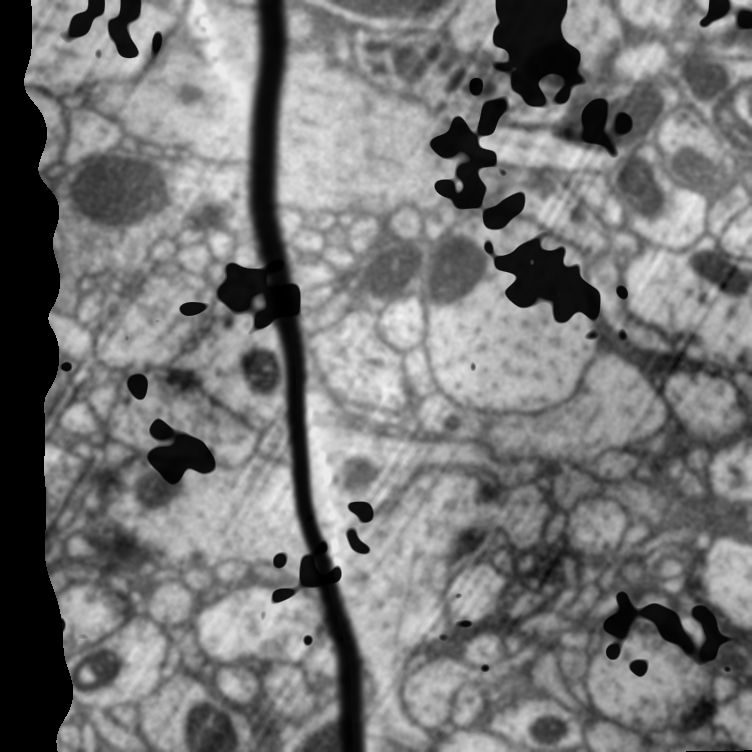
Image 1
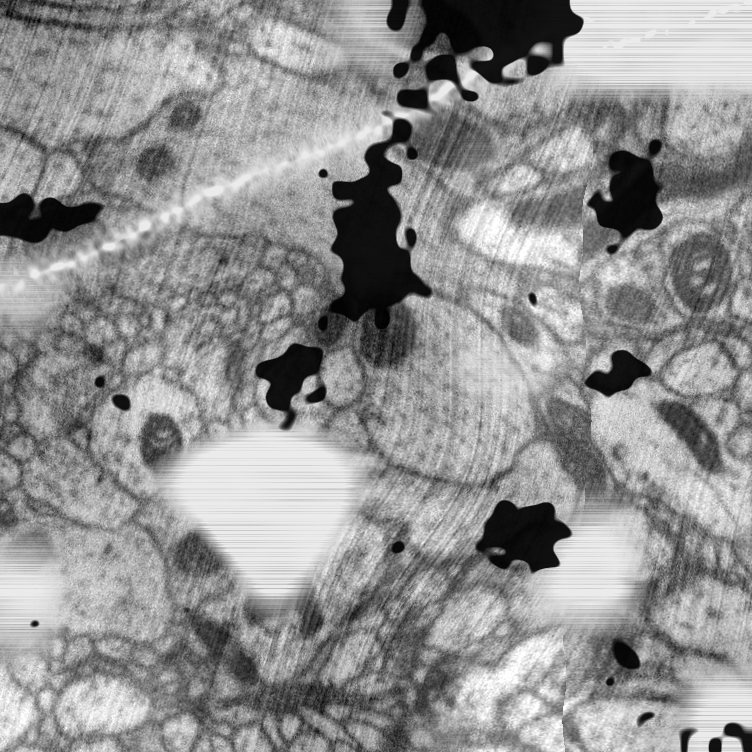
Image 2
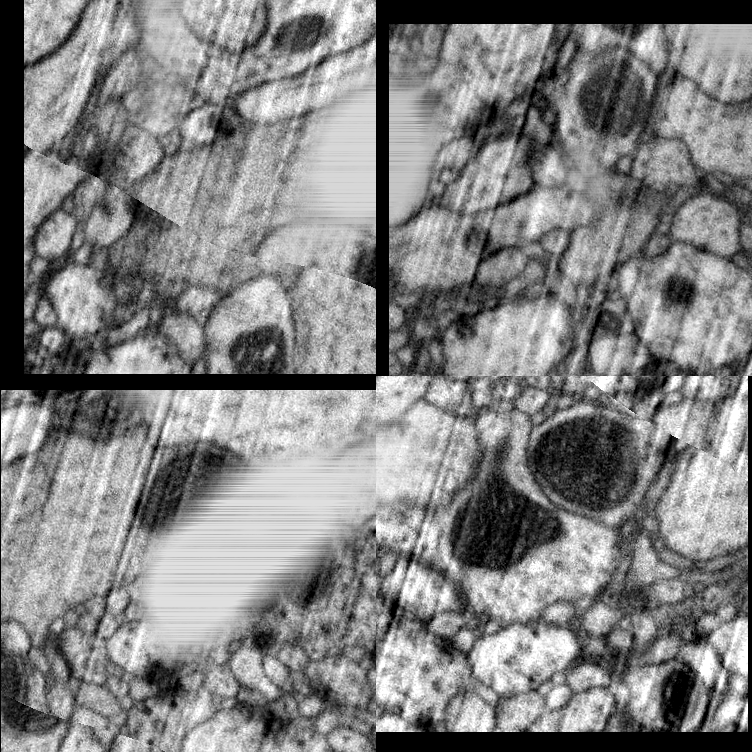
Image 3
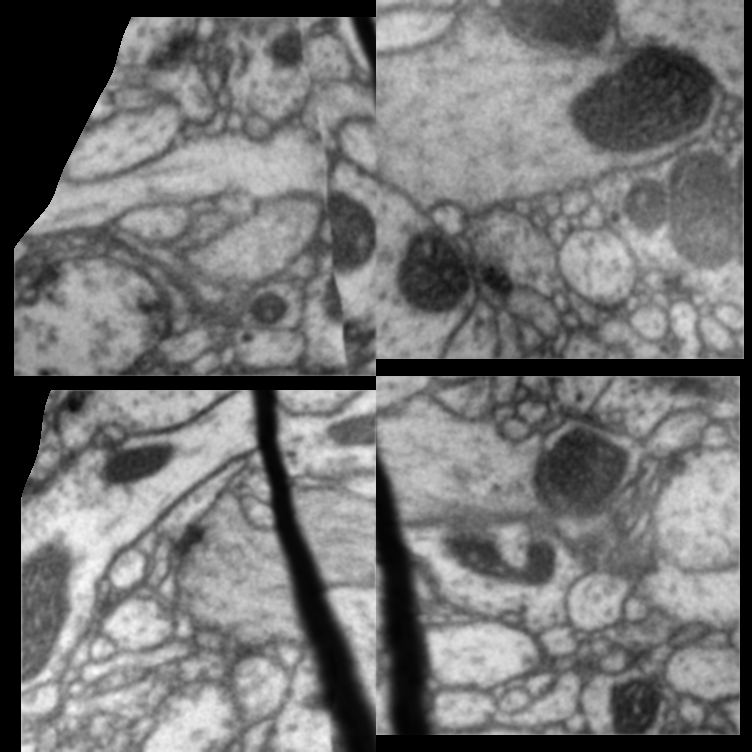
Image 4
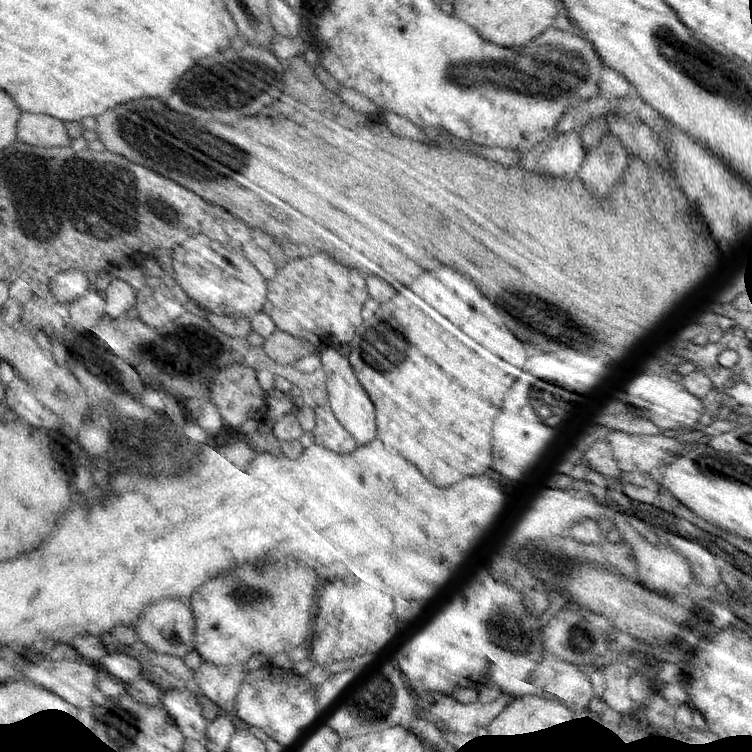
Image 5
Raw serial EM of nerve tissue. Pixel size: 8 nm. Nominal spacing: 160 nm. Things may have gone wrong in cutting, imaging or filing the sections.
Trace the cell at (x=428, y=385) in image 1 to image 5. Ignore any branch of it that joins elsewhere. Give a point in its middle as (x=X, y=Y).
(x=330, y=433)

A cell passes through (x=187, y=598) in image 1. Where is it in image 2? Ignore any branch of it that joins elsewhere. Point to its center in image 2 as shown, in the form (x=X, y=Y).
(x=33, y=671)

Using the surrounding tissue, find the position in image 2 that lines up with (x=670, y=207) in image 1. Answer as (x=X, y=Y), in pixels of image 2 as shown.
(x=612, y=343)

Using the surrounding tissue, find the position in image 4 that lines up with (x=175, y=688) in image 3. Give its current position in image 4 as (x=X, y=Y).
(x=613, y=319)

